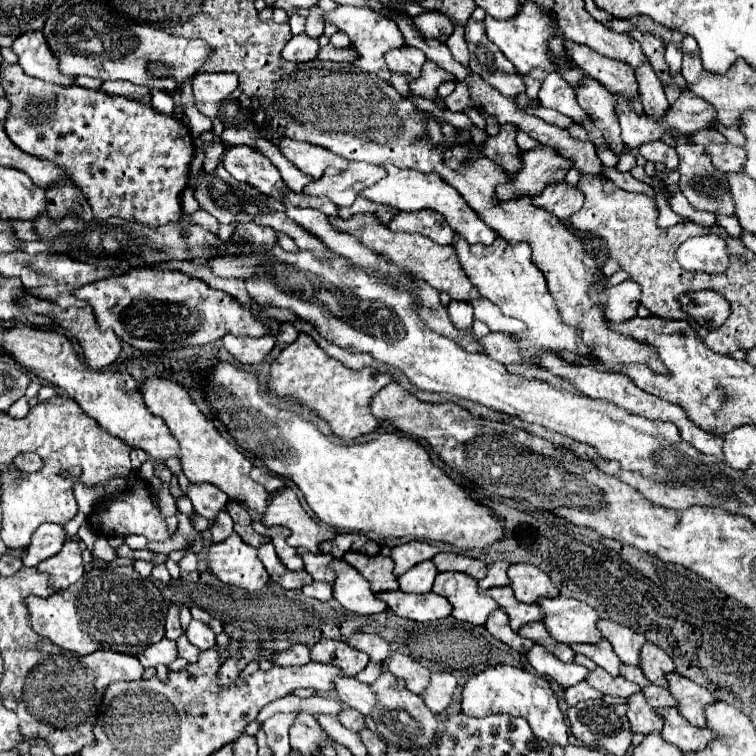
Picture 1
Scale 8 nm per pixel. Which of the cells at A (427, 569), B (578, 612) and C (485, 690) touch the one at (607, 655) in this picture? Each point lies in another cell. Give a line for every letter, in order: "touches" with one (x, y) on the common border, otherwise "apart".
A: apart
B: touches (587, 643)
C: apart

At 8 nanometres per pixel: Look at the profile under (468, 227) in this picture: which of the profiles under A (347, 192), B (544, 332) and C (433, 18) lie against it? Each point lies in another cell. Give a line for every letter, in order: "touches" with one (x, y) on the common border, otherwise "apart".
A: touches (375, 182)
B: touches (476, 243)
C: apart

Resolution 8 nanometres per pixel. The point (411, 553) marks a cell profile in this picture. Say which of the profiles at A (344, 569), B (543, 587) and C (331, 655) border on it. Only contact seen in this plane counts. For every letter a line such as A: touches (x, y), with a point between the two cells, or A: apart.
A: apart
B: apart
C: apart

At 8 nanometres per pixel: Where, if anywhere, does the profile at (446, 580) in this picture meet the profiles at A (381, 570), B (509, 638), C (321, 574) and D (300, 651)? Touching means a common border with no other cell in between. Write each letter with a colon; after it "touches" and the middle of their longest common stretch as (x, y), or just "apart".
A: apart
B: touches (487, 616)
C: apart
D: apart

